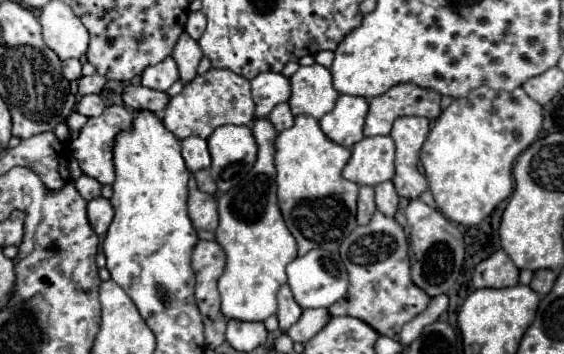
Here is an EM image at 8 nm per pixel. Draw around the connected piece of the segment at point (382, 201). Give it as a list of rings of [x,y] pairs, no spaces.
[[[383,182],[375,186],[375,204],[379,212],[393,218],[393,214],[397,212],[397,202],[399,202],[399,196],[395,192],[393,182]]]

